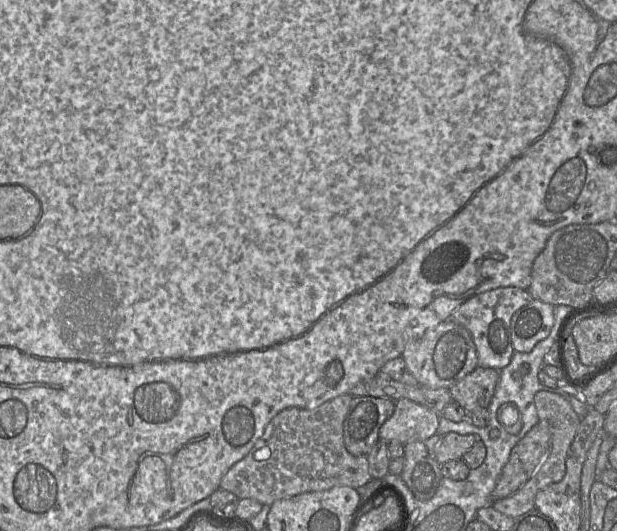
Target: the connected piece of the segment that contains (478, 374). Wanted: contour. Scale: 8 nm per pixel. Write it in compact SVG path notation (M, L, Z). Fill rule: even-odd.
M477 366L471 373L449 388L453 401L459 403L467 413L488 408L500 377L500 370Z

